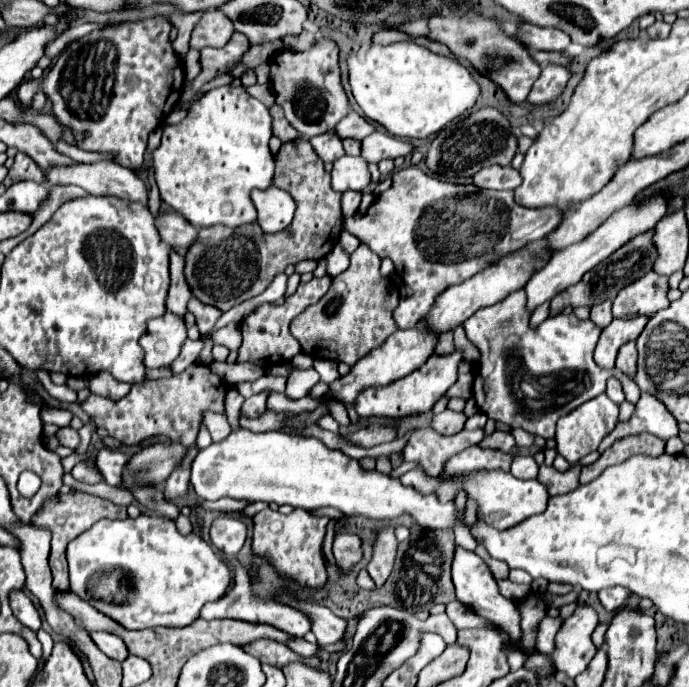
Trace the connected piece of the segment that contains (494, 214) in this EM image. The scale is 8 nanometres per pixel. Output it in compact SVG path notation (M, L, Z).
M412 166L394 172L392 186L372 202L364 216L346 218L344 228L380 258L390 258L396 274L414 292L394 310L396 326L404 330L412 328L406 324L416 324L432 310L440 292L472 278L500 256L544 238L560 220L564 216L556 208L518 206L512 190L496 192L472 184L450 184Z

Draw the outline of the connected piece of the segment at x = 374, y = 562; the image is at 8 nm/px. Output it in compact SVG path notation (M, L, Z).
M390 526L382 528L382 532L378 534L378 538L374 542L372 560L368 564L368 574L376 586L382 586L386 582L386 578L390 576L390 570L392 570L394 558L396 558L396 550L398 550L398 540L394 536L394 528L390 528Z

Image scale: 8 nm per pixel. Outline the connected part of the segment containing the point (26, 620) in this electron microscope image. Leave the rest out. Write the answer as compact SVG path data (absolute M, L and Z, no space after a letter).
M12 592L10 606L12 606L14 616L16 616L24 626L28 626L28 628L34 630L34 632L40 630L40 626L42 626L40 612L34 608L32 600L30 600L24 592Z

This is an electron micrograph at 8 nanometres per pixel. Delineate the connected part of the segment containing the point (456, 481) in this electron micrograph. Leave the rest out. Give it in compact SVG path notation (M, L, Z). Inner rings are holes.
M496 470L496 472L470 472L470 474L442 472L438 478L440 478L440 484L434 490L438 500L456 500L456 494L460 490L464 490L466 498L476 500L476 504L478 504L476 516L498 530L512 528L512 526L520 524L522 520L530 518L532 514L542 514L546 510L548 492L538 480L518 480L510 472L500 472L500 470Z

